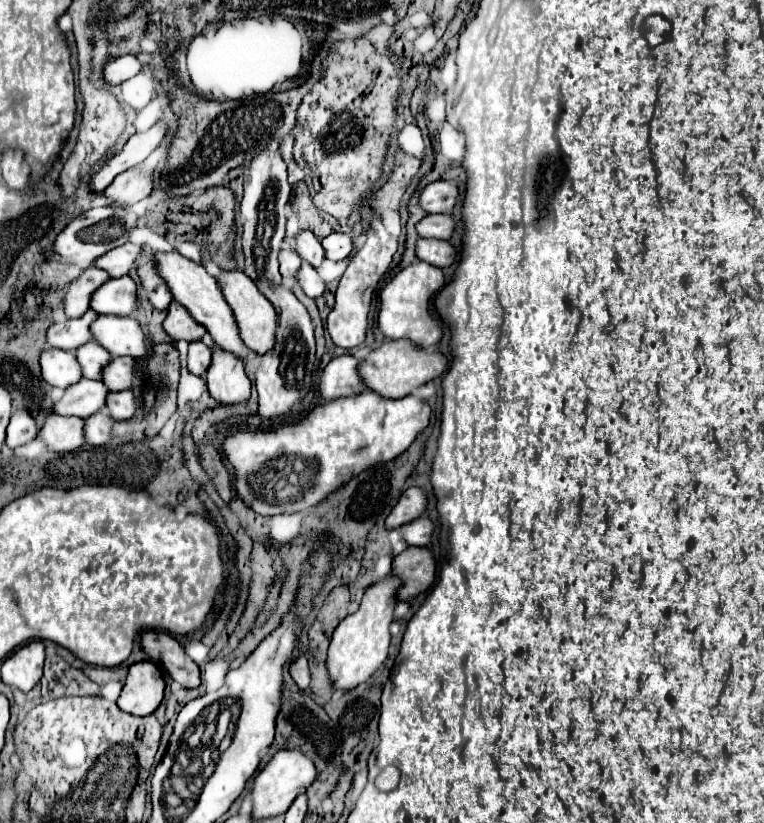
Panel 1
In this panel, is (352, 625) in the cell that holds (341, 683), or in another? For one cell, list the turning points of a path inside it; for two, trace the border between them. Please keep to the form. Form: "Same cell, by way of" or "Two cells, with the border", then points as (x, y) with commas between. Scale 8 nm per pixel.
Same cell, by way of (349, 654)

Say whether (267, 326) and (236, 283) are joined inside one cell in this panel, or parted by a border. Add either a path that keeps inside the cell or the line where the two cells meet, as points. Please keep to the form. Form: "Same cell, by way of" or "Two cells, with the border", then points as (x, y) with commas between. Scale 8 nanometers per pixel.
Same cell, by way of (249, 308)

